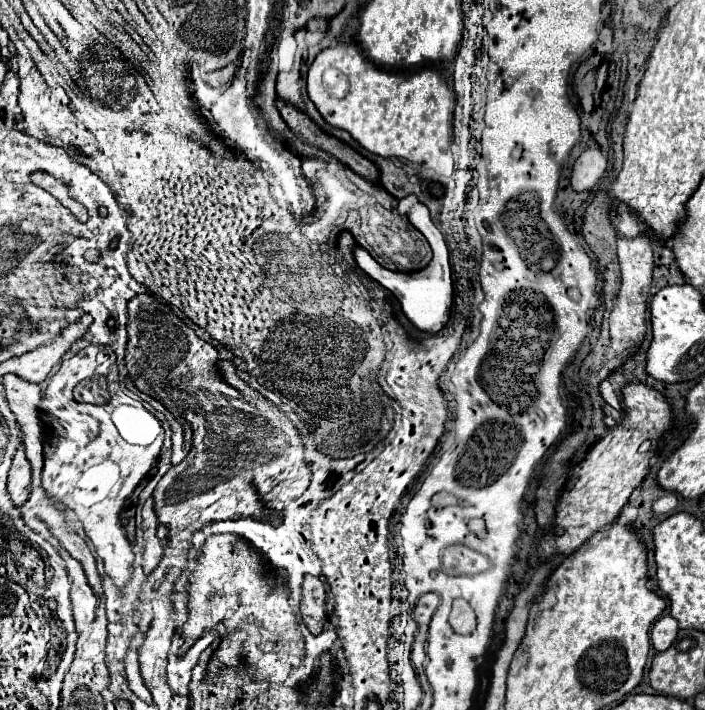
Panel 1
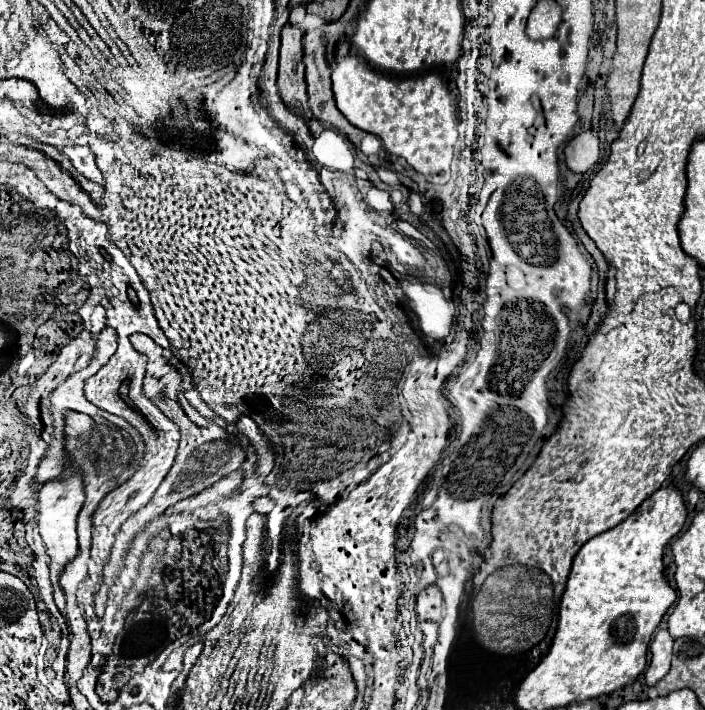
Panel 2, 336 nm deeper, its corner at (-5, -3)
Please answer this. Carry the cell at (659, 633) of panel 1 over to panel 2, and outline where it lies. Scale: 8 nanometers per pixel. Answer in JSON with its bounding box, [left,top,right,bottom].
[645,630,673,686]

